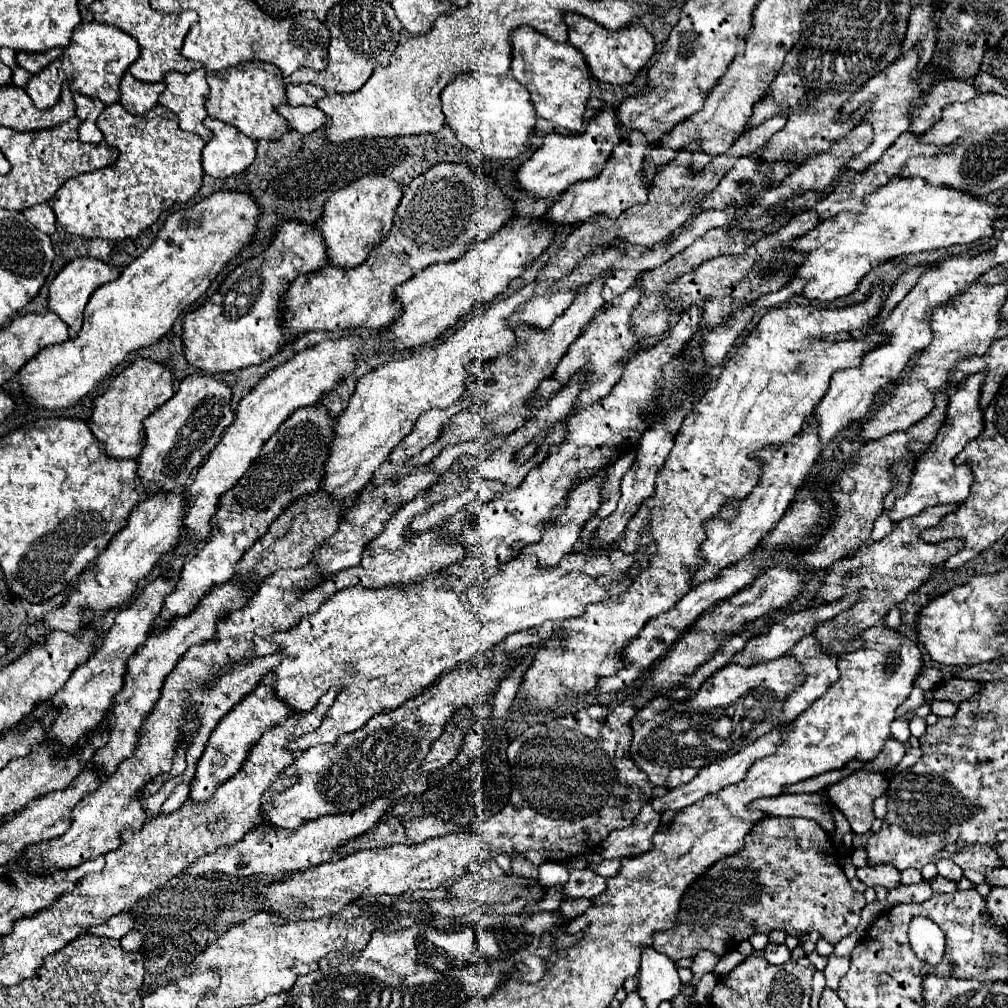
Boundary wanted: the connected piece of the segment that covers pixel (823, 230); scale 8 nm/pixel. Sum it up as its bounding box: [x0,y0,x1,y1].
[791,176,1003,300]

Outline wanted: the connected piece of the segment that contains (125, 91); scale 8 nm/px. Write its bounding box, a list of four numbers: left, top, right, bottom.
[119,74,165,116]

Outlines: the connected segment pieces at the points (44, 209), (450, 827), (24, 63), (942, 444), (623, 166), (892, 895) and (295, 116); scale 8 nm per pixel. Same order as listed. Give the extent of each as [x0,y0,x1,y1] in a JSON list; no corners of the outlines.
[[23,204,57,234],[403,816,465,842],[17,48,63,74],[891,372,987,520],[545,136,657,224],[887,880,933,906],[277,104,327,134]]

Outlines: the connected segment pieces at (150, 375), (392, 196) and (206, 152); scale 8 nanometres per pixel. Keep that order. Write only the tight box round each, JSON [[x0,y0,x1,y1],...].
[[91,358,175,458],[317,176,401,268],[203,116,255,178]]

